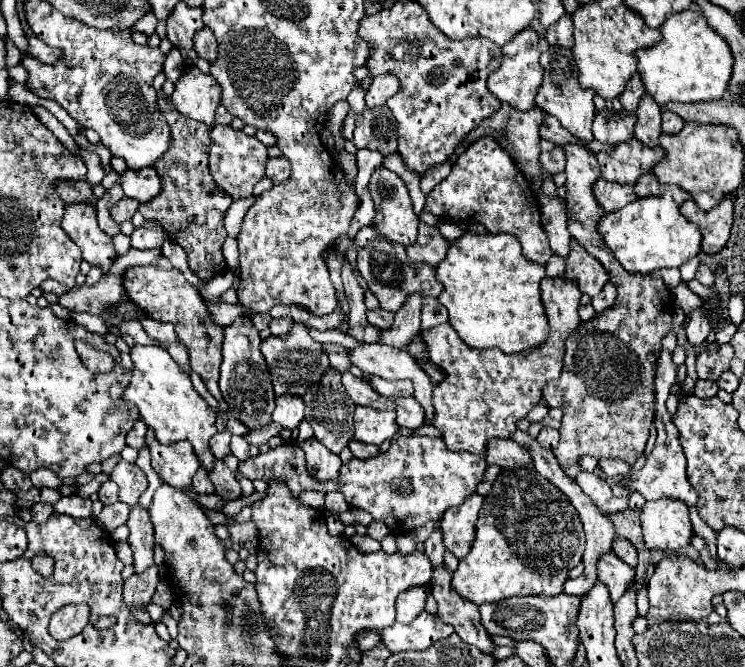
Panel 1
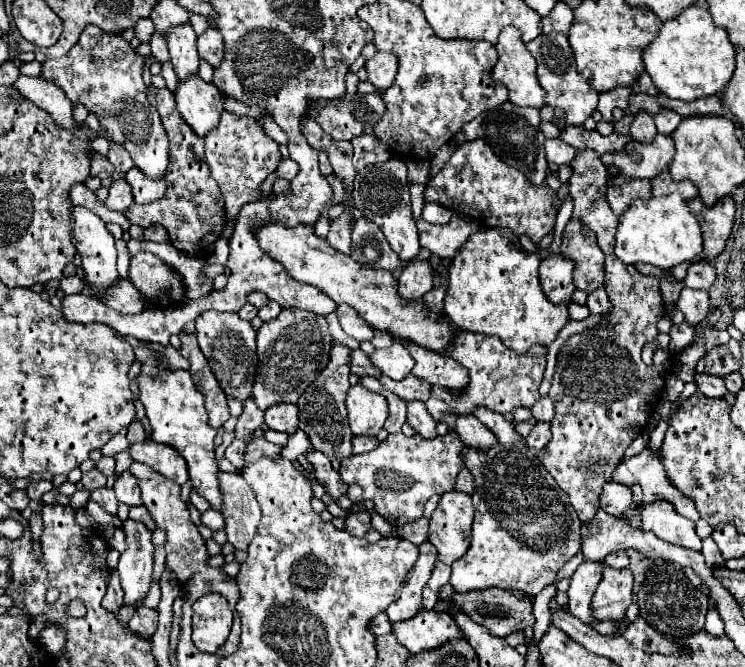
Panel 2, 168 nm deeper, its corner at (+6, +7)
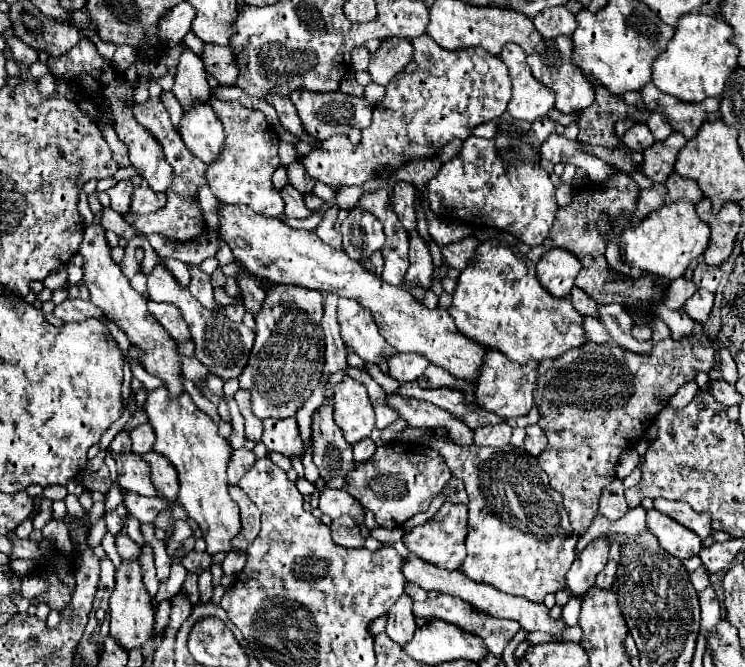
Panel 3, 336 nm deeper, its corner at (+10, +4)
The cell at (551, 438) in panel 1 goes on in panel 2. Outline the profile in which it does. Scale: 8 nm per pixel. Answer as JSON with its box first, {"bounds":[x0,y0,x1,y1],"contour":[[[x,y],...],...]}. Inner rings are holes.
{"bounds":[526,422,550,450],"contour":[[[536,422],[526,438],[526,444],[534,450],[542,450],[550,442],[550,422]]]}

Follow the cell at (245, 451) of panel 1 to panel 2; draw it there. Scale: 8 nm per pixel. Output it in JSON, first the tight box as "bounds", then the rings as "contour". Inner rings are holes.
{"bounds":[224,438,246,470],"contour":[[[236,438],[236,440],[226,448],[224,456],[230,460],[232,466],[236,466],[238,470],[242,470],[242,468],[244,468],[244,450],[246,450],[246,440],[238,440],[238,438]]]}

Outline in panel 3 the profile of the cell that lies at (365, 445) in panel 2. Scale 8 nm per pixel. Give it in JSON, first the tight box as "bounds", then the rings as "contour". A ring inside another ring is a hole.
{"bounds":[352,439,376,463],"contour":[[[362,439],[362,441],[354,443],[352,449],[354,449],[354,461],[356,463],[364,463],[364,461],[368,461],[374,455],[376,445],[374,445],[372,439]]]}

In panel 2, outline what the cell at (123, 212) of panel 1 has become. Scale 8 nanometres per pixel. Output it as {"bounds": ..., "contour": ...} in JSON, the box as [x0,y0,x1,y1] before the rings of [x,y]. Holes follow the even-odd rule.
{"bounds":[104,180,134,212],"contour":[[[118,180],[110,186],[110,196],[104,204],[108,204],[110,210],[118,210],[118,212],[124,212],[130,204],[134,202],[134,196],[132,196],[132,188],[128,186],[126,180]]]}

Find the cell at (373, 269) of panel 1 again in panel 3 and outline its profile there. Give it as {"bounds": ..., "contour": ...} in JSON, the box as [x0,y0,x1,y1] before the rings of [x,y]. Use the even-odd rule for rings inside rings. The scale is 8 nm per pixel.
{"bounds":[342,209,386,261],"contour":[[[352,209],[352,213],[342,221],[342,247],[346,255],[356,261],[366,261],[372,253],[382,251],[386,237],[380,221],[362,209]]]}

